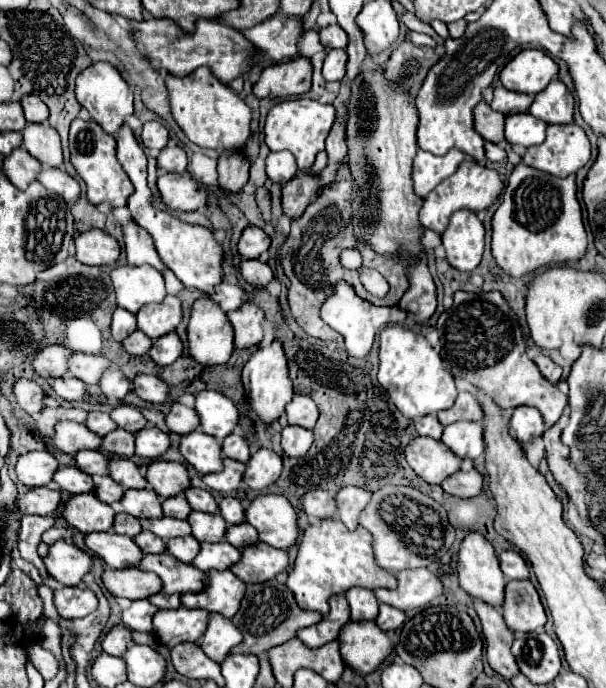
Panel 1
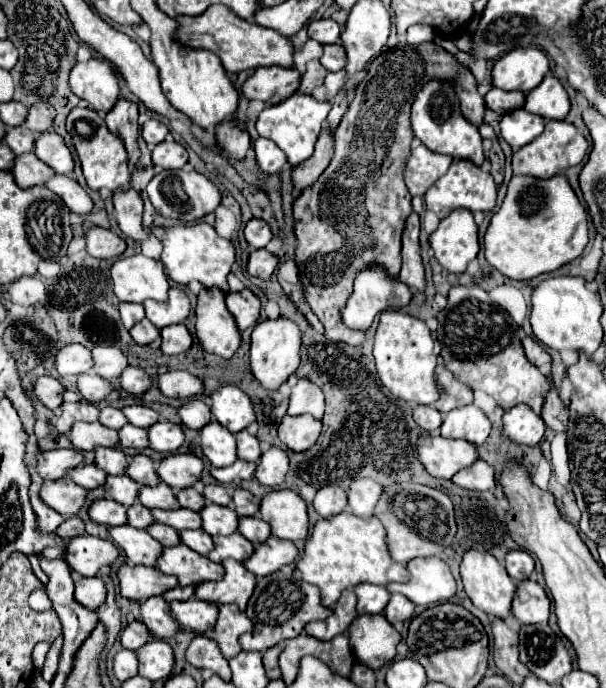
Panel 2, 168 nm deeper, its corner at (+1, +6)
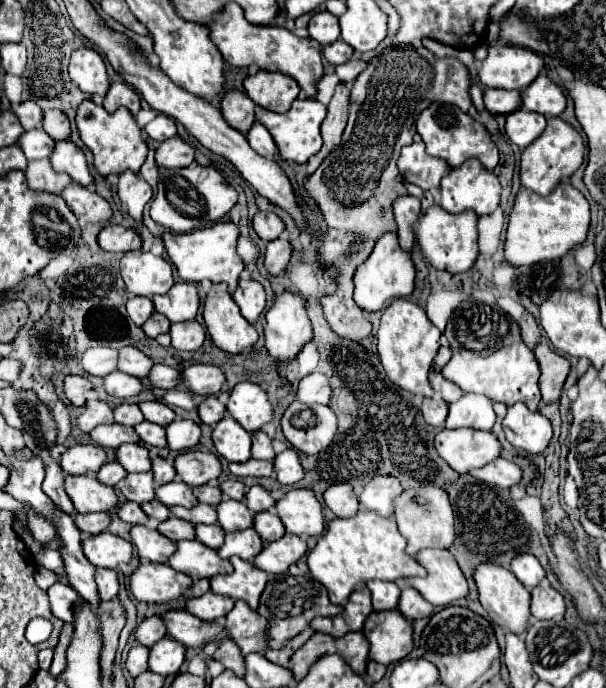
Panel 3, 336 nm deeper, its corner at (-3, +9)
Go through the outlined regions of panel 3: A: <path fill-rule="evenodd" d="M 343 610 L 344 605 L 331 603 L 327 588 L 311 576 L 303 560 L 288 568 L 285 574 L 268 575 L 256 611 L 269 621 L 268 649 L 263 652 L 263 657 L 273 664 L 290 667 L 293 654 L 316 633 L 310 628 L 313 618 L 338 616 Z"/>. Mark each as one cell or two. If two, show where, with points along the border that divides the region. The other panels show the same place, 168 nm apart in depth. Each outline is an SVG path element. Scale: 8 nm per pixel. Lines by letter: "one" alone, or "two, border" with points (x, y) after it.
A: two, border (309, 627), (297, 633), (281, 647), (268, 648)

